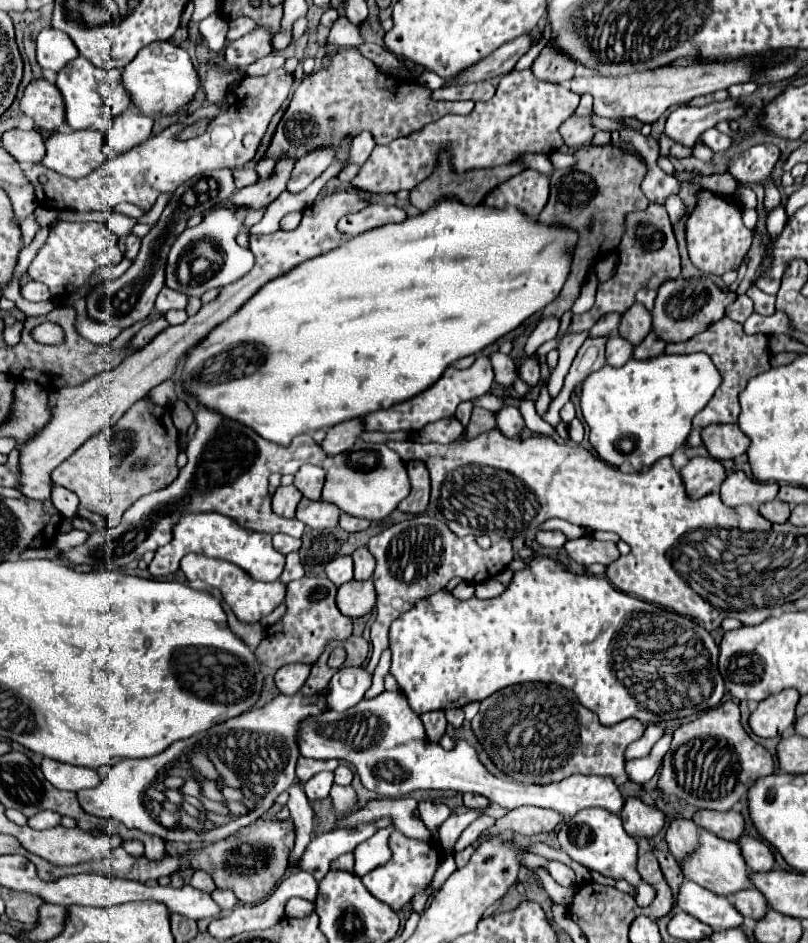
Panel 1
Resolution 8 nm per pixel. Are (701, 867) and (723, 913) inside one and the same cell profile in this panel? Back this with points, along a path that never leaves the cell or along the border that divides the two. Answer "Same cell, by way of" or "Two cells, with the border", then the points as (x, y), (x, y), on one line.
Two cells, with the border (685, 880), (692, 881), (705, 889), (709, 889), (709, 891), (713, 891), (717, 895), (728, 896)

